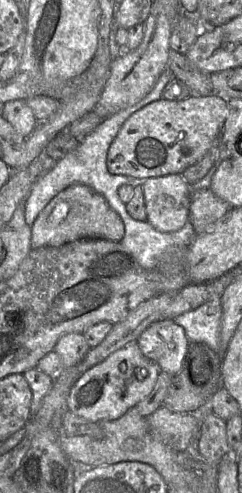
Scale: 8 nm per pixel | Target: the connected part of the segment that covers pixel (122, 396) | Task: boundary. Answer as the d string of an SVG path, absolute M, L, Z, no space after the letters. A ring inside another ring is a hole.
M131 341L103 362L87 370L75 381L66 400L67 410L91 422L116 420L151 393L160 372L159 367L143 355L137 342Z

